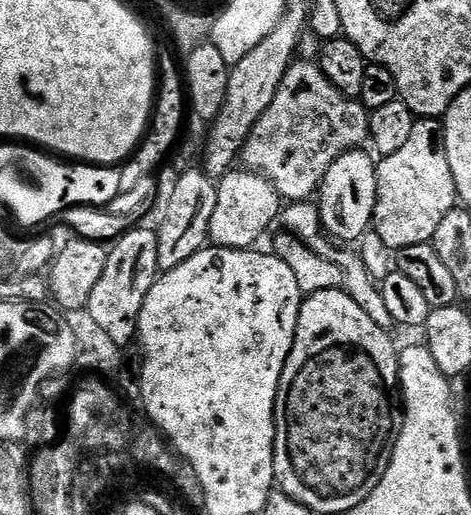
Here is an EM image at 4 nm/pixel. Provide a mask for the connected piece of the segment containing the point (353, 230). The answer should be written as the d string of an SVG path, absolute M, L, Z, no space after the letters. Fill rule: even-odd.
M357 150L342 154L334 162L334 166L330 166L330 170L326 170L326 178L320 184L318 203L324 230L337 241L359 241L360 237L373 227L372 215L378 190L376 166L375 159L371 160L364 150Z

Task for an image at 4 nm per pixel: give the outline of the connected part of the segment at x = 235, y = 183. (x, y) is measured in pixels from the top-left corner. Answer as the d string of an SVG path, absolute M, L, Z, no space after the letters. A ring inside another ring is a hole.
M233 170L219 177L216 185L218 202L210 217L209 241L217 248L251 249L255 240L264 236L264 231L280 219L282 201L275 186L266 177L247 170Z

